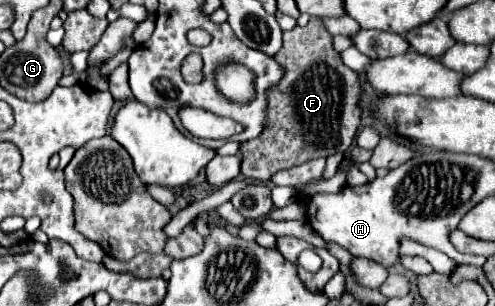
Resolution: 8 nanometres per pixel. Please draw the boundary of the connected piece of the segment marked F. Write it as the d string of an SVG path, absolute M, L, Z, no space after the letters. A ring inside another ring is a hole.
M318 18L284 32L284 46L274 56L284 74L266 98L266 122L258 138L240 144L242 174L254 182L268 182L276 172L300 166L312 158L346 152L360 126L358 74L342 64L332 48L332 36Z

